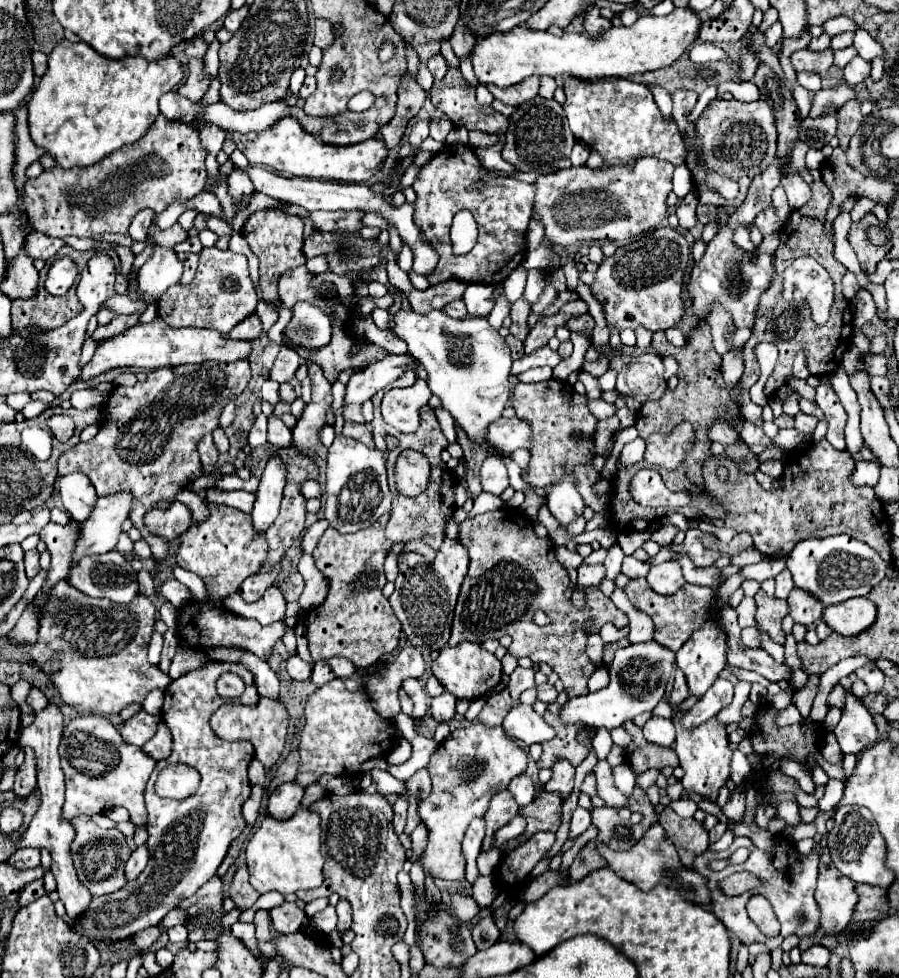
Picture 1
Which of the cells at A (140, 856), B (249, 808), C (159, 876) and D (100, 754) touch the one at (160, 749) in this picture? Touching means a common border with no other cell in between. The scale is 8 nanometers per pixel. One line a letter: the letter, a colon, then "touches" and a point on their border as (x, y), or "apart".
A: apart
B: apart
C: touches (171, 741)
D: touches (146, 754)

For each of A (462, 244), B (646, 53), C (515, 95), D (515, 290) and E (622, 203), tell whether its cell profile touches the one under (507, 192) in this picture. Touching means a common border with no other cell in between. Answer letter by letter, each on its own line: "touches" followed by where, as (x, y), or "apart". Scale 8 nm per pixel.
A: touches (477, 232)
B: apart
C: apart
D: touches (510, 272)
E: touches (534, 200)

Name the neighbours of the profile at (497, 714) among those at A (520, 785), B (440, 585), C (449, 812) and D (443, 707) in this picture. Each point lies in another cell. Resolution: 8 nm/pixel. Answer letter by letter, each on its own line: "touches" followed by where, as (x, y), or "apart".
A: apart
B: apart
C: touches (488, 725)
D: apart

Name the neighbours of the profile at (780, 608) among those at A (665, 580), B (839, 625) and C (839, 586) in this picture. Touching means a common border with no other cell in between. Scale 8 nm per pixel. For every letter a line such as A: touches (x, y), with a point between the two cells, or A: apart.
A: apart
B: apart
C: apart

